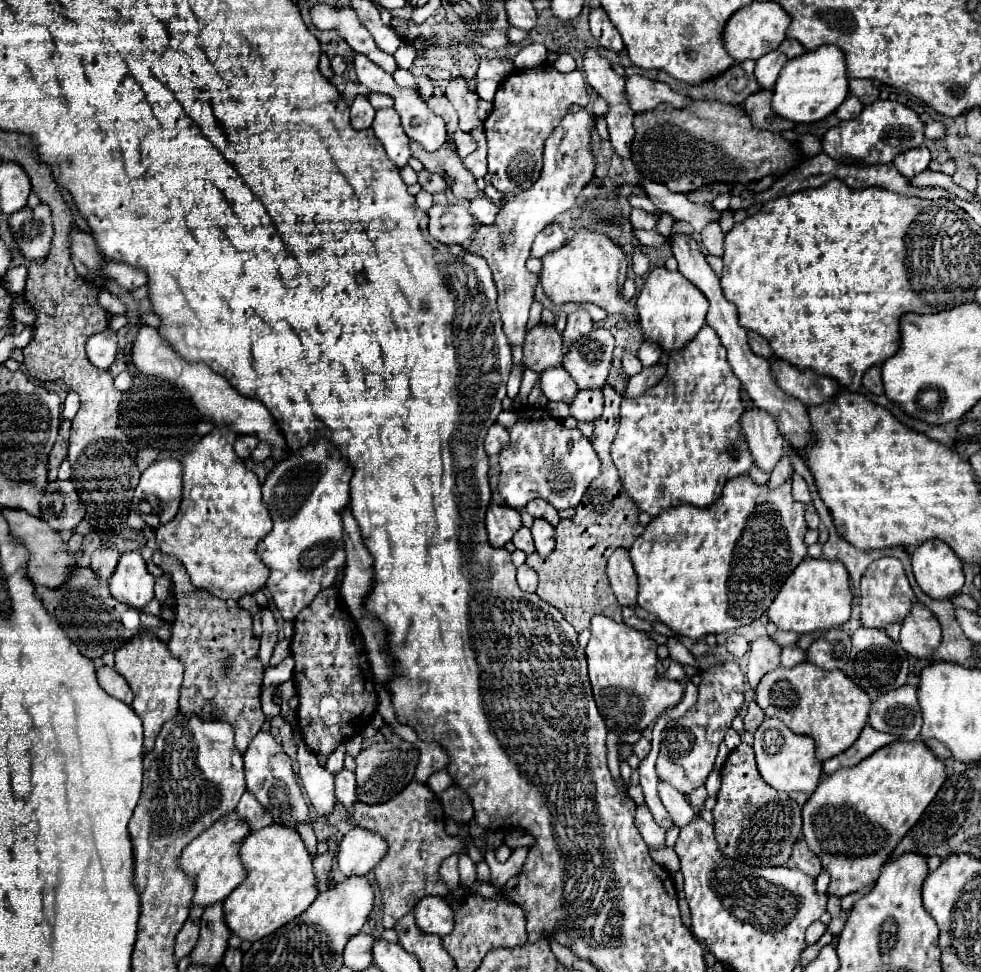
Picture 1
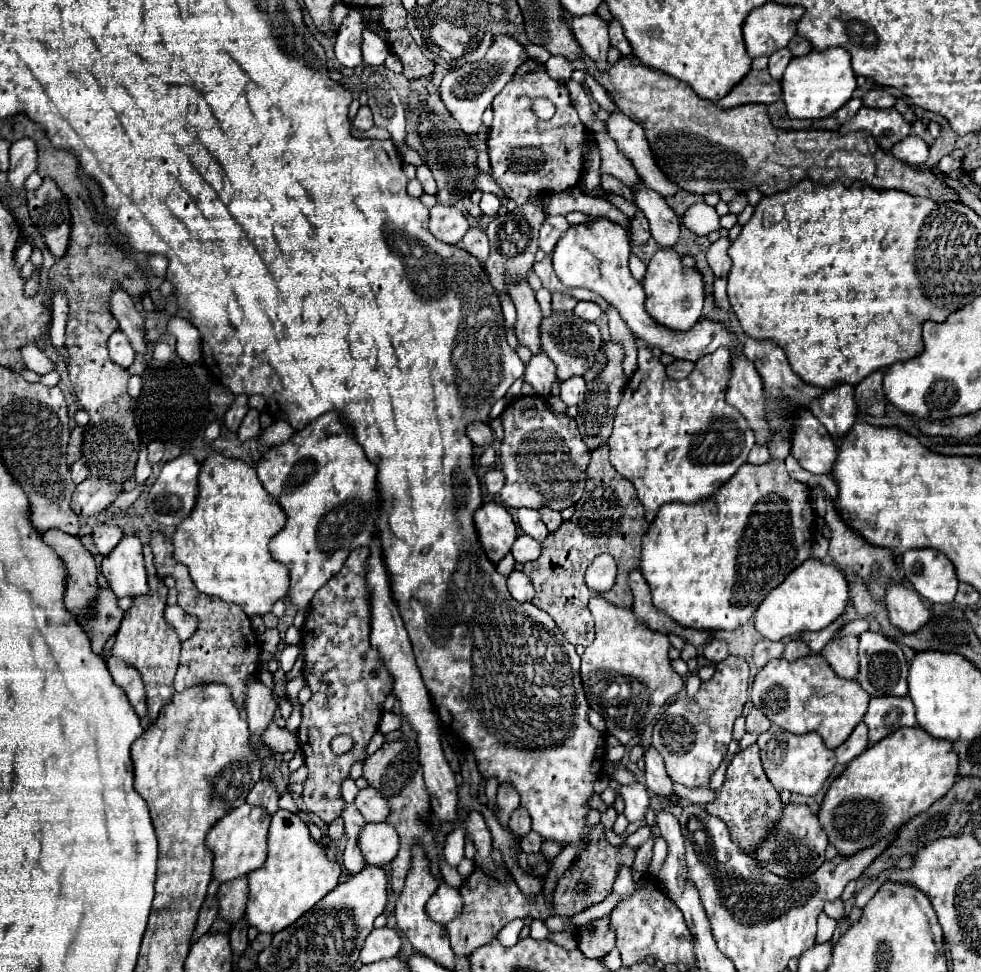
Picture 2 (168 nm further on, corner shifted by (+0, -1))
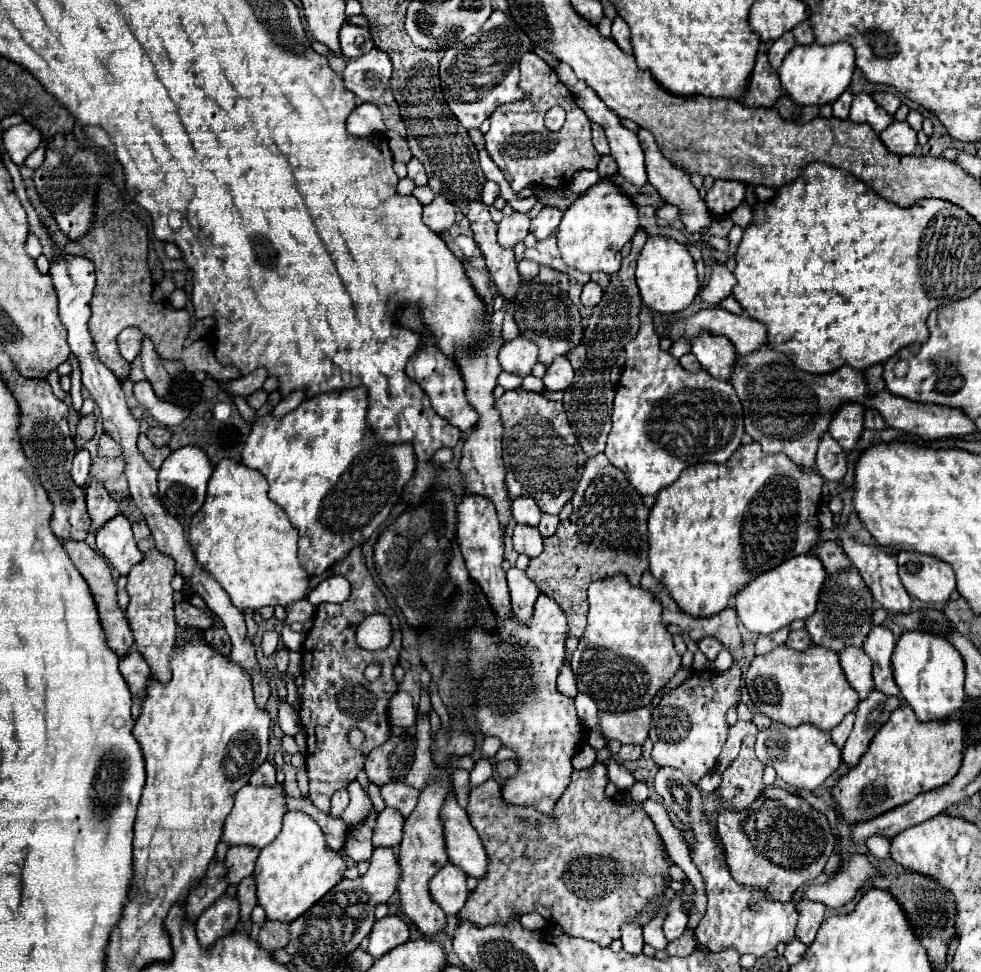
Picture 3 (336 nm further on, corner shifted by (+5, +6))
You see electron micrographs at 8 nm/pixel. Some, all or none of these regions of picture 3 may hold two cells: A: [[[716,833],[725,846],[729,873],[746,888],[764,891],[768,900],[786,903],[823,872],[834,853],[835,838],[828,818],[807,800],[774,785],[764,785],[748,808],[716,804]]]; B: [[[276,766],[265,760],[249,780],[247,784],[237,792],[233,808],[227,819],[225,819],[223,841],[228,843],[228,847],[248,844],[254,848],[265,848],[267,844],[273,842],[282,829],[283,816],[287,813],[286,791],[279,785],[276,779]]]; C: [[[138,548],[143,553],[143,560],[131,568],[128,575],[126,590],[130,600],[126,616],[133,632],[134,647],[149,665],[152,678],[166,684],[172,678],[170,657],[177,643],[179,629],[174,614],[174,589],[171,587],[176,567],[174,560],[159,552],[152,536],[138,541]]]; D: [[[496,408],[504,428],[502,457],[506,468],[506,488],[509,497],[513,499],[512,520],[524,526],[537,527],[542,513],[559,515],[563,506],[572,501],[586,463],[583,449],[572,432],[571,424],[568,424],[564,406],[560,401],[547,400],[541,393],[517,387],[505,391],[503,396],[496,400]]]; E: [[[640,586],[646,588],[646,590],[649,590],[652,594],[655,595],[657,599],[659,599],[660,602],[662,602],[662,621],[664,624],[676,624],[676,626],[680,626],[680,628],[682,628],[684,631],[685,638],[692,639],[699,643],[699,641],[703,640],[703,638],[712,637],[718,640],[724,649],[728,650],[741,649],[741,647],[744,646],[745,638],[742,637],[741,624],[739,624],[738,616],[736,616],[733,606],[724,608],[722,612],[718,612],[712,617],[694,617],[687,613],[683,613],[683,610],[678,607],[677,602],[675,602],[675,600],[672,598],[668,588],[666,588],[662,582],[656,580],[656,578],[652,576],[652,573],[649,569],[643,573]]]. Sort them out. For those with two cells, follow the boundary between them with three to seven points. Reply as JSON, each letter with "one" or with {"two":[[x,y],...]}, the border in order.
{"A":"one","B":{"two":[[250,783],[253,785],[279,785]]},"C":"one","D":{"two":[[513,499],[519,495],[530,495],[542,512]]},"E":"one"}

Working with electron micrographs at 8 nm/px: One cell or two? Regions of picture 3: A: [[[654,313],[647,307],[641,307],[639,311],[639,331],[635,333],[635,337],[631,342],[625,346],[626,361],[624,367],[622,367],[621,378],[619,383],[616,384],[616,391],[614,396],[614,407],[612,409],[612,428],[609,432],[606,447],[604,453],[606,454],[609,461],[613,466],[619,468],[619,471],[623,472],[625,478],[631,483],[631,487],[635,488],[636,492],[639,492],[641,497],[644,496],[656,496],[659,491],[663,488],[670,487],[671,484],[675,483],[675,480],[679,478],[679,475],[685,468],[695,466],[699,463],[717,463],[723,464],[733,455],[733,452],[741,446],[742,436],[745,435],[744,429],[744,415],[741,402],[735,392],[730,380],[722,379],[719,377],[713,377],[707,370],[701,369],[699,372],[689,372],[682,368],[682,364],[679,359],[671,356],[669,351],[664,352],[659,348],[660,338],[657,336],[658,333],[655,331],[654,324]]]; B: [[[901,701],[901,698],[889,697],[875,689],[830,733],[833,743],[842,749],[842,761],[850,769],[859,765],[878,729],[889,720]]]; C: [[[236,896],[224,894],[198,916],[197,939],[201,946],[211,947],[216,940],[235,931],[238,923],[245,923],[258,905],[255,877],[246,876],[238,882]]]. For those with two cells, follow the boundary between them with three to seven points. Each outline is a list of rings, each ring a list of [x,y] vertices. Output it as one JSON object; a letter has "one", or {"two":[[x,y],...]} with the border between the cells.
{"A":"one","B":{"two":[[856,711],[852,729],[844,741],[842,749]]},"C":{"two":[[236,895],[239,902],[240,922]]}}

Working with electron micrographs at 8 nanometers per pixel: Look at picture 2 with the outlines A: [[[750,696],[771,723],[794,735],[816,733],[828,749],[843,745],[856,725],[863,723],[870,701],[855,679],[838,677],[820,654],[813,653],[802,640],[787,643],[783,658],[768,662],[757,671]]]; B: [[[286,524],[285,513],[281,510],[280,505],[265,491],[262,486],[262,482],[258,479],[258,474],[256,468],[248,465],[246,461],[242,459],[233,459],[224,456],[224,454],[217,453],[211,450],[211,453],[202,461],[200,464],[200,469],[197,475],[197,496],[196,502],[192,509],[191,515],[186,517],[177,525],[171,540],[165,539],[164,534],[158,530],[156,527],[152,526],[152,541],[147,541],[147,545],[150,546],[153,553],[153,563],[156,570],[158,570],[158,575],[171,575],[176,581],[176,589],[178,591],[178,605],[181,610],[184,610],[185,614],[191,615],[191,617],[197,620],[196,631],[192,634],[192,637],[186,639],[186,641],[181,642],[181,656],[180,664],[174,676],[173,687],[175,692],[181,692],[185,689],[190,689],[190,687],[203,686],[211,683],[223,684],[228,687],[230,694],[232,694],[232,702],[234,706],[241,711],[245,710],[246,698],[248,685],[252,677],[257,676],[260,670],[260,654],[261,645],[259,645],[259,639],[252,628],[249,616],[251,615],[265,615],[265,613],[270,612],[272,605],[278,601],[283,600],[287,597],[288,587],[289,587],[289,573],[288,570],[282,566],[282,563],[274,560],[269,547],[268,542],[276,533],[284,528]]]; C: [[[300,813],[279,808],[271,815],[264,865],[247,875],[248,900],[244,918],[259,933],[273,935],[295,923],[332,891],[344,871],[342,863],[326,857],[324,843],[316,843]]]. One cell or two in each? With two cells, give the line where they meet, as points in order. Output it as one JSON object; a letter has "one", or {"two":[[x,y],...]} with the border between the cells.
{"A":{"two":[[812,651],[794,661],[783,658]]},"B":{"two":[[170,540],[172,557],[188,569],[193,585],[200,592],[232,602],[248,616]]},"C":"one"}

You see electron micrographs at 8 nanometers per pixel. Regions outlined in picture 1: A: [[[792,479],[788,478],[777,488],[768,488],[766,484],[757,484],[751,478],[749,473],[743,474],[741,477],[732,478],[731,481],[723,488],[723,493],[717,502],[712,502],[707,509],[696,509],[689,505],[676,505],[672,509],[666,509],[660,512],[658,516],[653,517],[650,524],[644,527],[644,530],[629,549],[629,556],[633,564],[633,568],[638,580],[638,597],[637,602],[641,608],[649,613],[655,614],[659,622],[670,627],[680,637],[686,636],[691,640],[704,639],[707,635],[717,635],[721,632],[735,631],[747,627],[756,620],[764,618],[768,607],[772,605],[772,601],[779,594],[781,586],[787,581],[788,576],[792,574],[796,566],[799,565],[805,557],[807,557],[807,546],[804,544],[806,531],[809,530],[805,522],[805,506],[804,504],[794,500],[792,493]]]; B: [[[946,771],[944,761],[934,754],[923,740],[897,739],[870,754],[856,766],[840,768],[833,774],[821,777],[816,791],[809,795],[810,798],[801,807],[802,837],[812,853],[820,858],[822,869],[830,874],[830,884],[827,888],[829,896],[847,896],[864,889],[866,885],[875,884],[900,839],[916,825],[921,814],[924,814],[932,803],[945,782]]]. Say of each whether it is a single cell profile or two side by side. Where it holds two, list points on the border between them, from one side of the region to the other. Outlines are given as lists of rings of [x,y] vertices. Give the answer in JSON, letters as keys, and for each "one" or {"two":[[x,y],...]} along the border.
{"A":"one","B":"one"}

